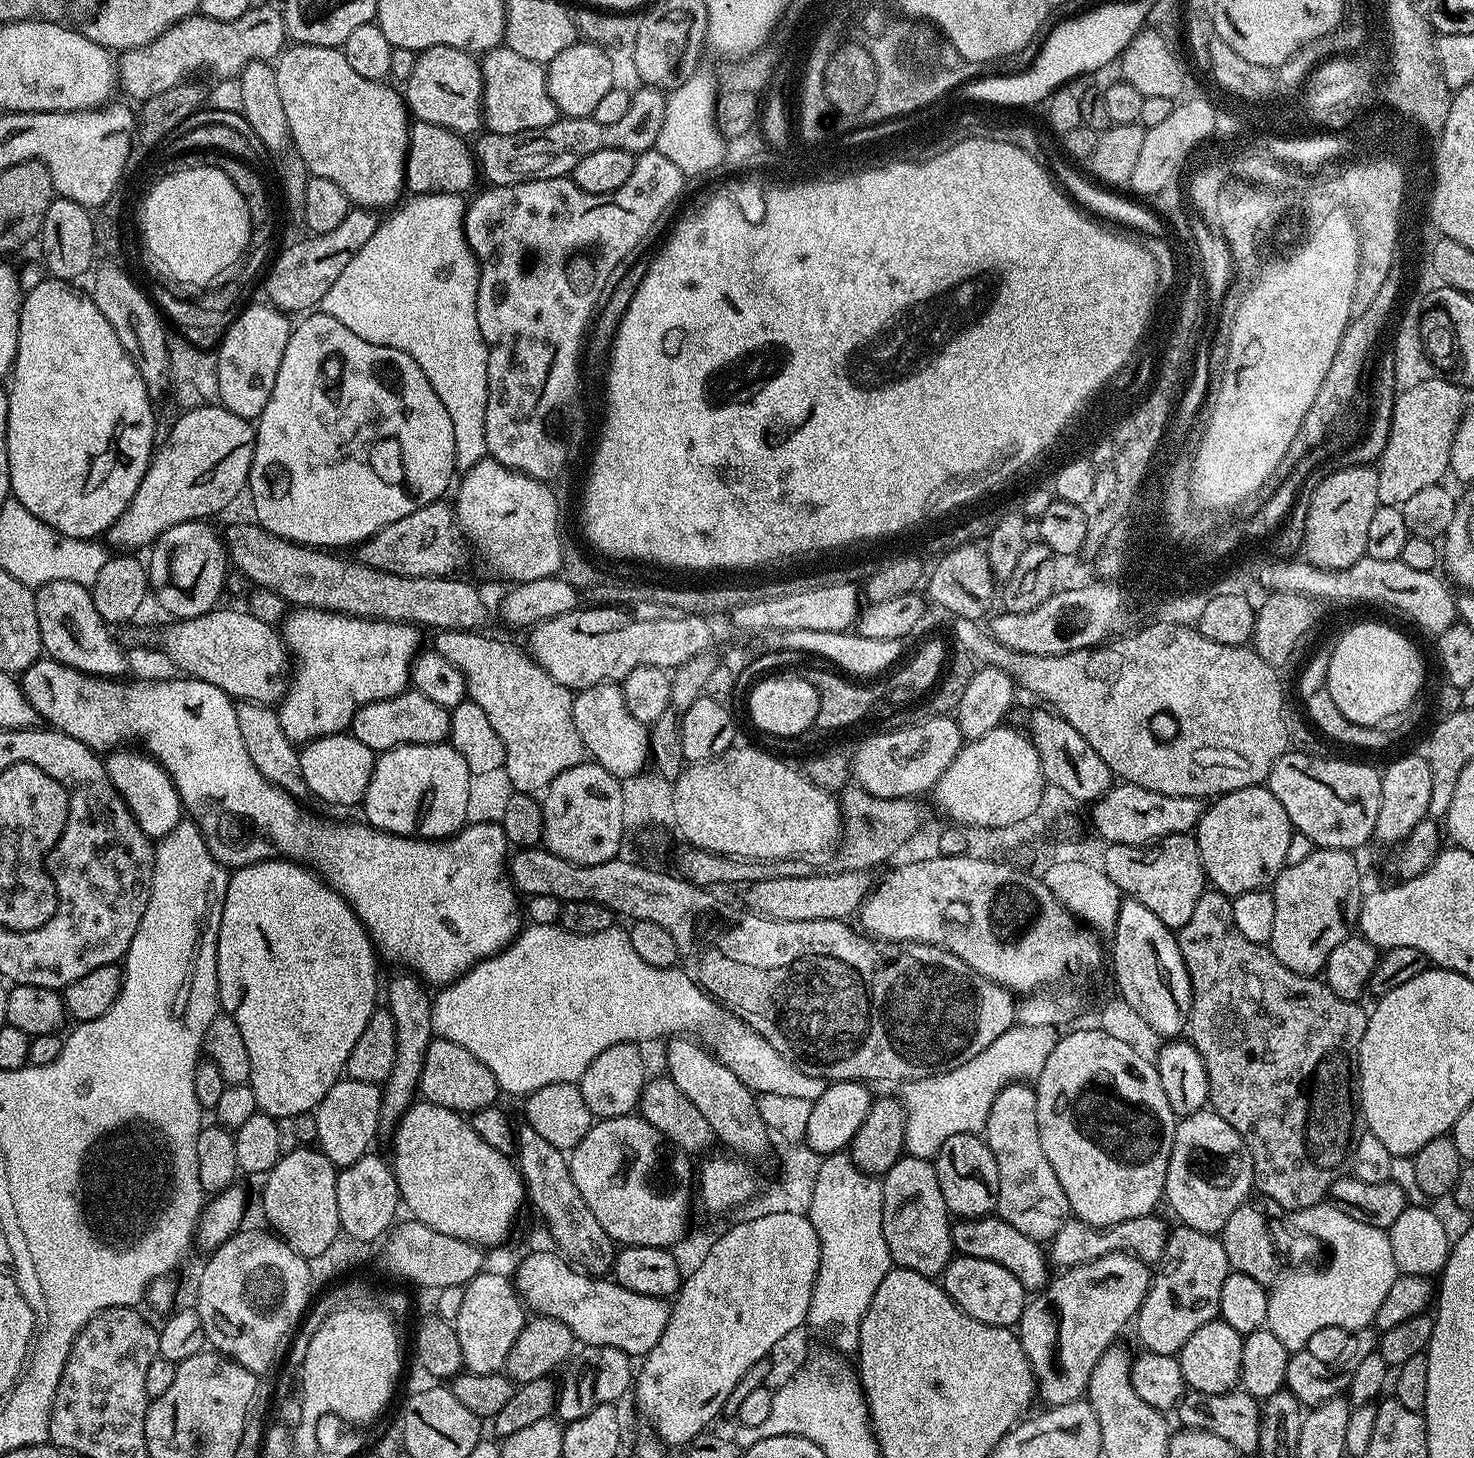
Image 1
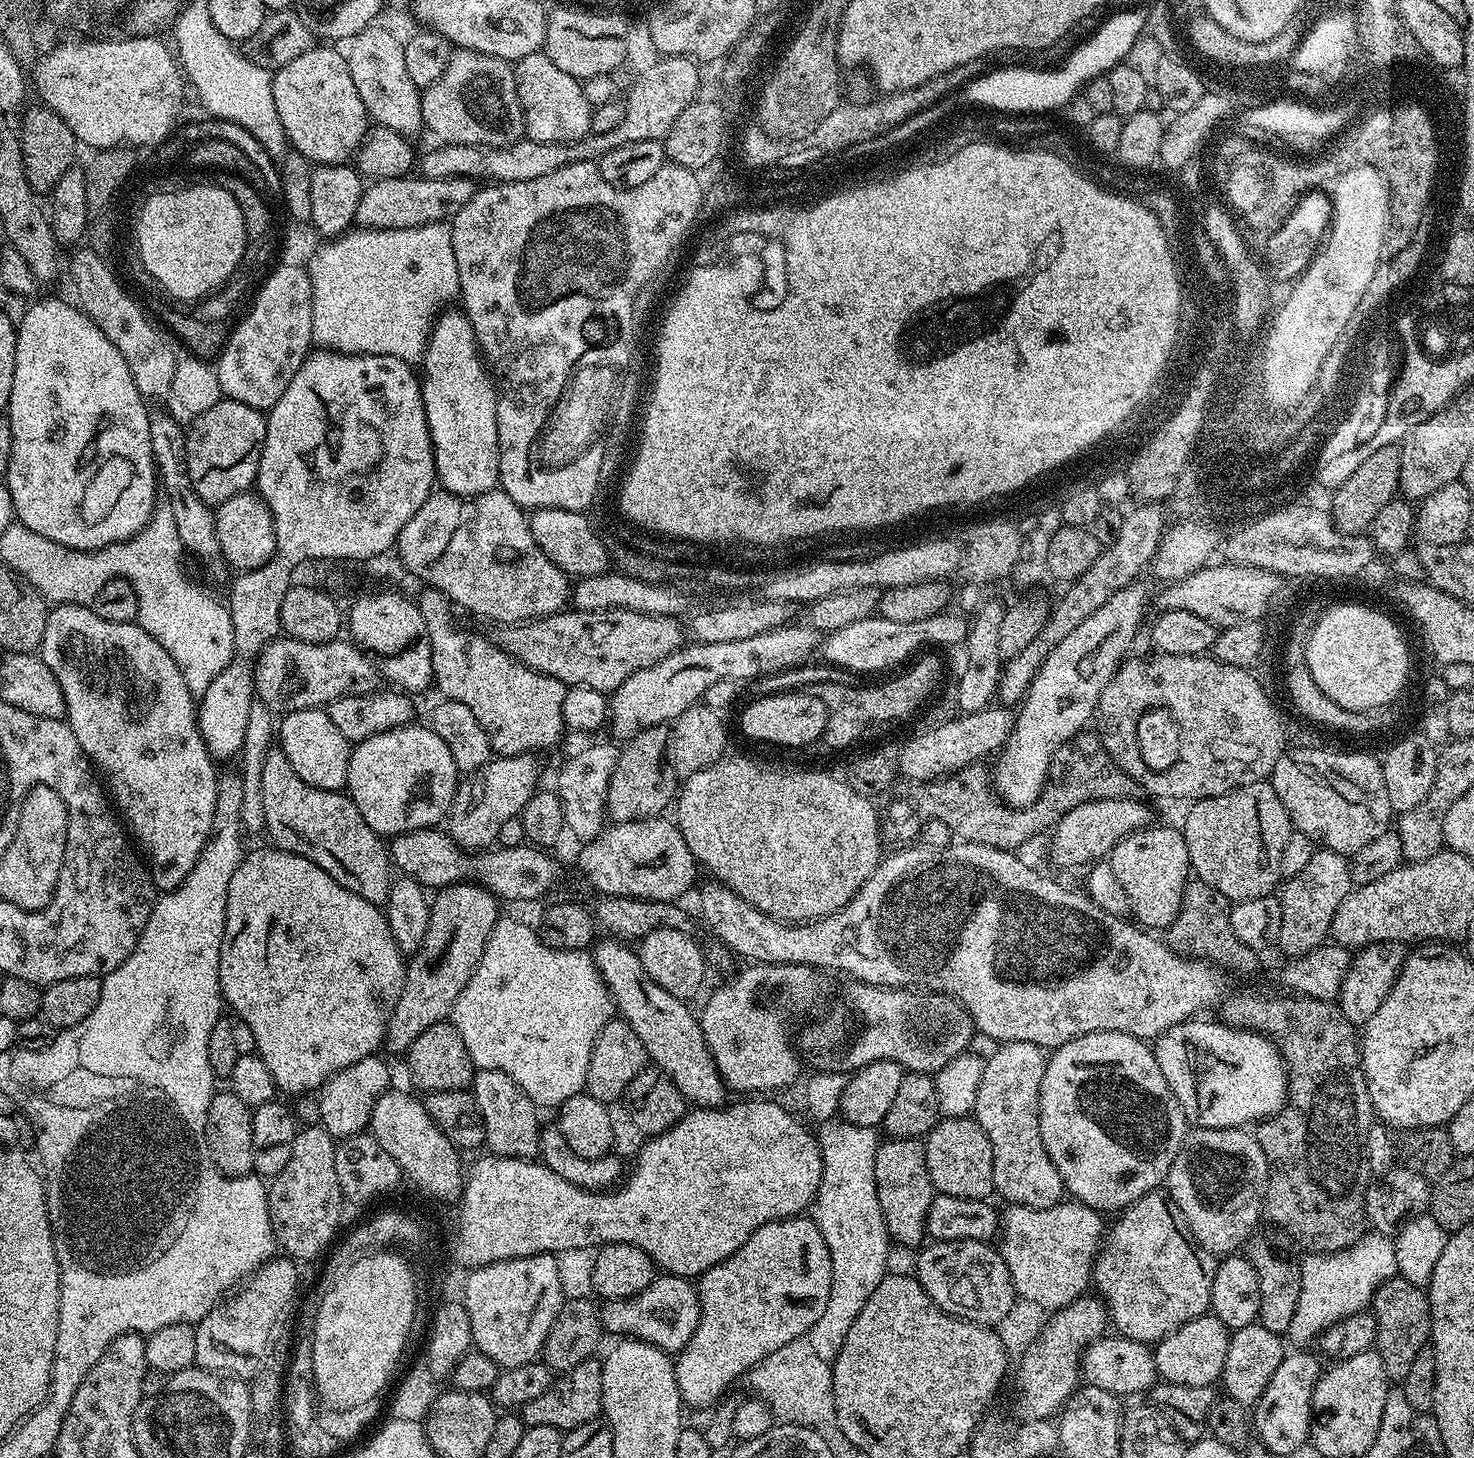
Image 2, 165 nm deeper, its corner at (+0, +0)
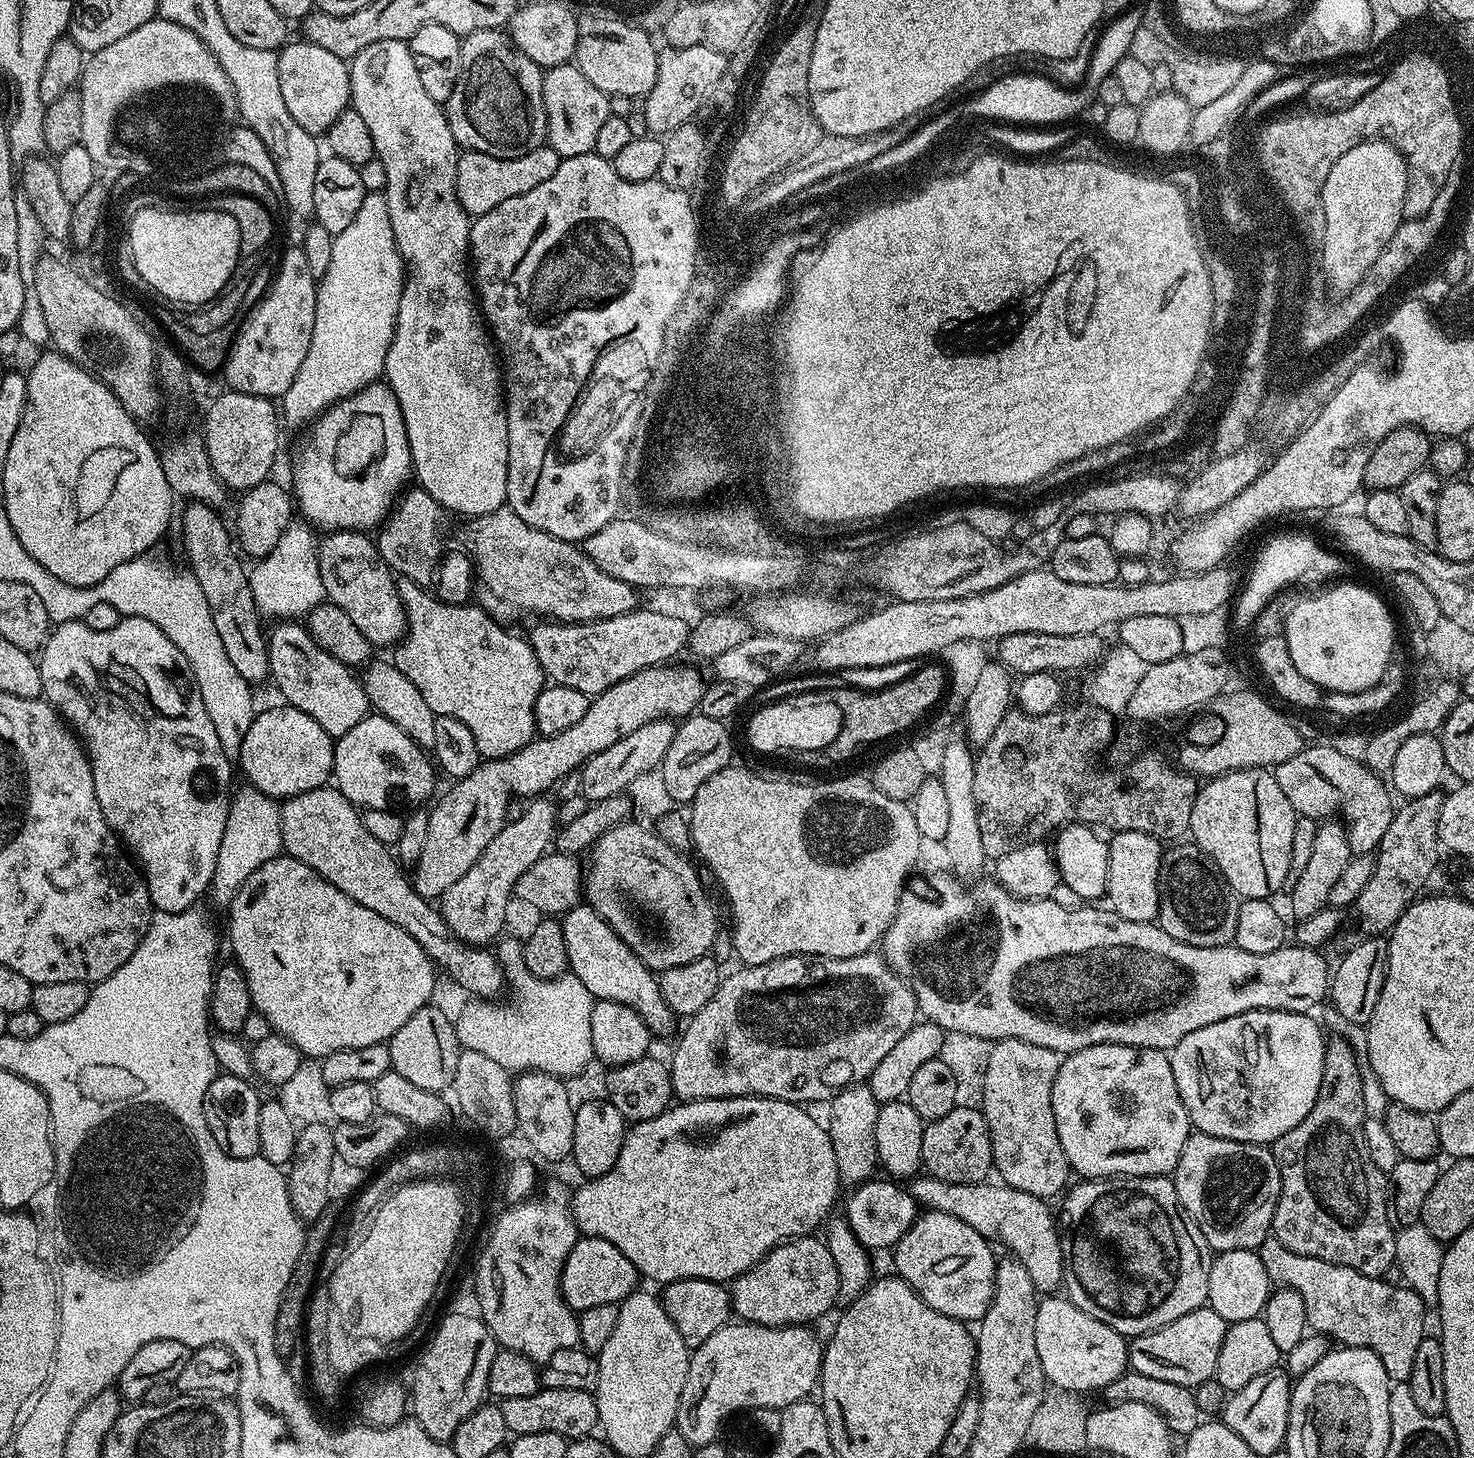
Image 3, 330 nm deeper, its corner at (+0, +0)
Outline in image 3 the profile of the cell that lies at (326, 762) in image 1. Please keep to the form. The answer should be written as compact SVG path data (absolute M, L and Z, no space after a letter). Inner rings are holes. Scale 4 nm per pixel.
M291 706L257 711L246 738L242 738L238 763L249 785L277 802L314 792L329 783L334 762L334 737L326 734L310 714Z

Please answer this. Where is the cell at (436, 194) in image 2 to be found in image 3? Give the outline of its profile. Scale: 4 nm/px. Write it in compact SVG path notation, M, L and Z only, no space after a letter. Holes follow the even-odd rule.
M547 146L530 150L530 154L518 158L498 158L481 152L461 151L456 161L456 196L469 217L481 216L494 210L494 206L502 206L502 202L510 198L518 198L518 194L527 194L534 190L534 186L542 186L542 182L558 170L561 159L555 150Z

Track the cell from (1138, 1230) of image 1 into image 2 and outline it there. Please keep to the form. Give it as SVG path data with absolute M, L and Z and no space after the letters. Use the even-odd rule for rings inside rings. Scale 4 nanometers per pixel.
M1061 1202L1049 1208L1013 1204L1005 1209L998 1251L1006 1262L1006 1270L1010 1270L1017 1297L1033 1301L1053 1314L1085 1295L1084 1287L1089 1287L1092 1266L1106 1235L1105 1217L1079 1202Z

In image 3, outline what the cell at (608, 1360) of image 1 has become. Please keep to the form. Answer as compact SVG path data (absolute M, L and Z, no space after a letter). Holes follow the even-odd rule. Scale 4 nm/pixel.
M546 1388L526 1398L510 1398L500 1404L502 1418L513 1437L553 1432L565 1438L583 1438L597 1431L600 1419L596 1397L586 1390Z

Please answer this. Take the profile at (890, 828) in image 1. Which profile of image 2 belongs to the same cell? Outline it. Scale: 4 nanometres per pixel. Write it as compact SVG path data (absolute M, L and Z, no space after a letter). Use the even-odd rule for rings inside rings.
M1085 730L1076 737L1069 740L1056 754L1052 762L1052 771L1048 773L1048 783L1044 786L1043 797L1031 804L1029 808L1013 808L1012 805L1004 803L996 795L993 777L984 769L983 763L968 764L965 768L959 768L956 772L949 772L947 776L939 780L925 780L912 786L909 792L897 791L891 797L885 808L879 809L880 817L880 839L885 845L908 846L919 837L920 831L926 826L926 822L937 820L946 822L950 826L953 837L965 844L985 844L991 848L1002 848L1005 850L1020 850L1031 836L1039 832L1047 833L1049 829L1058 823L1066 813L1074 810L1076 806L1082 806L1084 802L1094 802L1102 798L1122 798L1132 796L1137 791L1138 785L1135 780L1130 779L1125 772L1117 766L1114 758L1106 752L1102 746L1099 735L1095 731Z

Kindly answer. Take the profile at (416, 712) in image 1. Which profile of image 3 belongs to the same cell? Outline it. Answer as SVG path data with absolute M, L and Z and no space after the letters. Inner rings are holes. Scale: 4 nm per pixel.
M280 622L275 626L273 632L271 629L267 633L268 661L271 679L276 679L276 688L284 695L283 703L302 710L302 714L310 714L334 738L346 734L346 730L354 730L370 714L368 695L357 673L355 676L349 665L318 647L303 623Z

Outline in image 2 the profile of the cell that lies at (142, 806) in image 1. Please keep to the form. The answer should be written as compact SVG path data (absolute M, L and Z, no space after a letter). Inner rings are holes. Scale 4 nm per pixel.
M58 604L49 611L46 634L42 638L38 652L46 662L46 666L50 666L50 670L58 678L58 686L64 695L66 723L70 726L70 730L74 730L74 738L78 738L78 746L82 746L82 750L92 761L95 771L102 777L119 815L123 817L126 824L126 819L128 819L127 827L130 832L130 827L132 827L133 832L131 835L133 837L136 835L140 839L141 846L144 847L143 855L146 857L146 867L152 874L153 884L160 890L177 888L186 878L186 874L194 870L194 862L198 862L204 849L204 843L212 834L214 806L218 802L218 795L216 796L217 761L205 746L202 734L196 725L198 704L194 699L194 693L186 686L186 678L182 678L182 672L178 670L174 658L166 654L166 650L162 650L160 643L150 634L146 634L146 630L142 630L139 623L106 622L106 618L98 618L98 614L93 612L91 607L82 604Z

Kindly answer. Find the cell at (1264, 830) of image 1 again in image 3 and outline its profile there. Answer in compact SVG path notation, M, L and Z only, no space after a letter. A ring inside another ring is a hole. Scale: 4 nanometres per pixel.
M1239 768L1237 772L1227 772L1224 776L1211 777L1199 785L1194 798L1194 810L1190 810L1190 836L1200 849L1216 864L1216 869L1226 878L1226 882L1236 891L1236 895L1244 900L1266 900L1275 897L1276 891L1281 891L1286 882L1286 870L1290 870L1290 854L1294 846L1294 826L1298 813L1290 806L1286 794L1282 794L1282 786L1278 786L1275 775L1263 768Z

